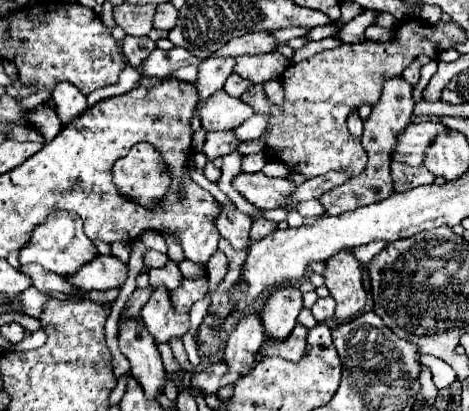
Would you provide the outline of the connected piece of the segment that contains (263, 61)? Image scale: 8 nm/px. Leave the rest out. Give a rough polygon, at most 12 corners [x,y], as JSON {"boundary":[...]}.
{"boundary":[[282,54],[238,56],[234,72],[268,82],[290,66]]}

